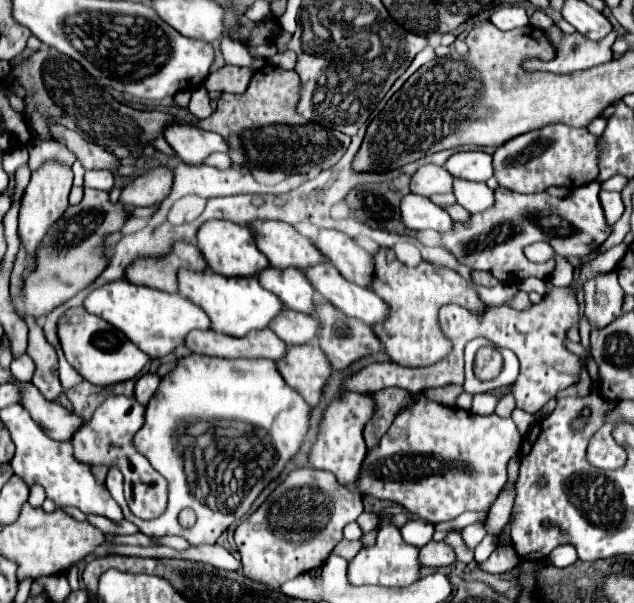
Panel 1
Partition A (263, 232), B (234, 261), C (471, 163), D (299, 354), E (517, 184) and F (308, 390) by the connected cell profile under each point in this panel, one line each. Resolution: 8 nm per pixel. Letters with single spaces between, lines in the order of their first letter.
A
B
C
D F
E

